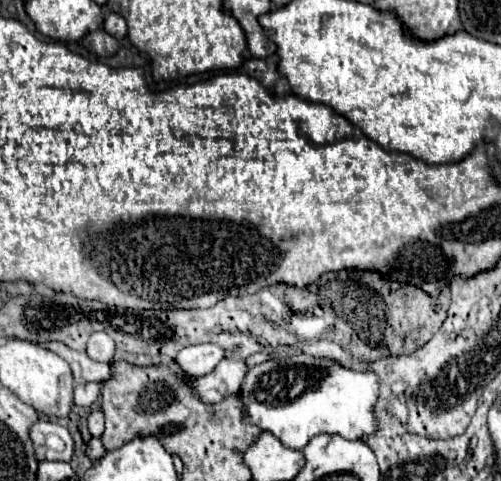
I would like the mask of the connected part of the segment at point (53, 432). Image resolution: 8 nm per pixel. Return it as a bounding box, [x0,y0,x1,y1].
[29,419,73,461]

